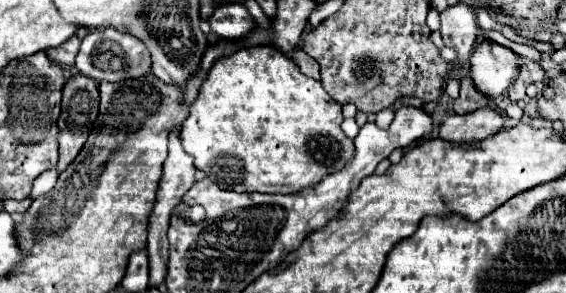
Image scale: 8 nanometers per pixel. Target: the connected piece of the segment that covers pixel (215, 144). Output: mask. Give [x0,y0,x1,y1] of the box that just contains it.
[180,43,354,193]

